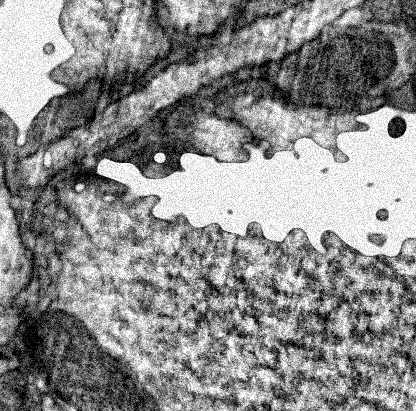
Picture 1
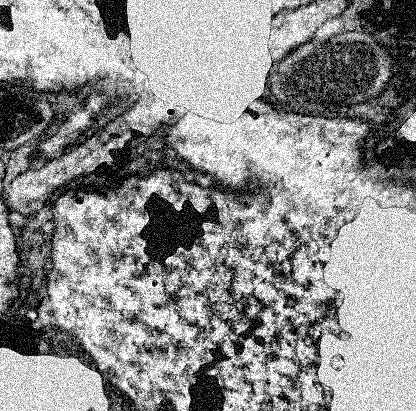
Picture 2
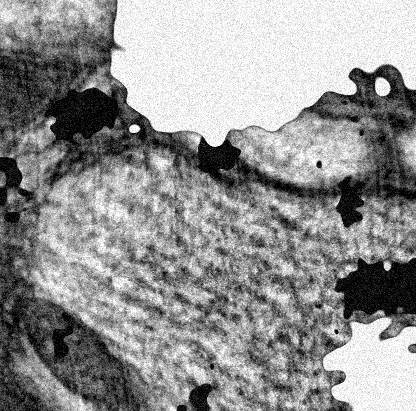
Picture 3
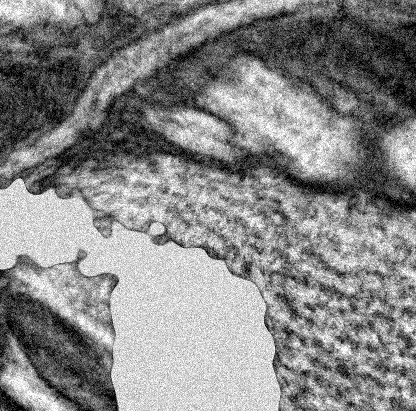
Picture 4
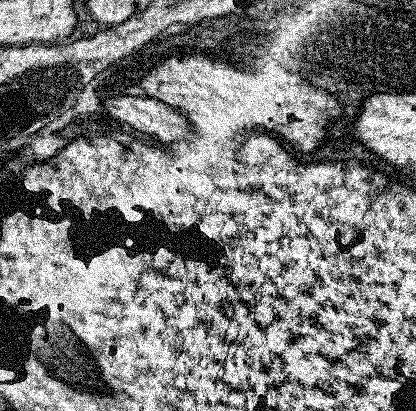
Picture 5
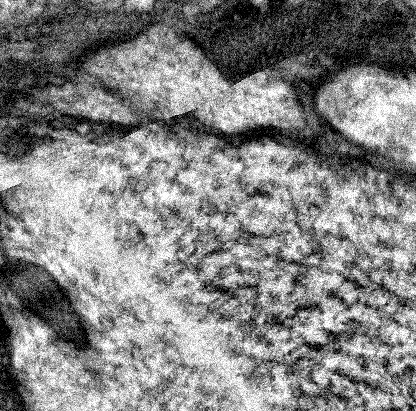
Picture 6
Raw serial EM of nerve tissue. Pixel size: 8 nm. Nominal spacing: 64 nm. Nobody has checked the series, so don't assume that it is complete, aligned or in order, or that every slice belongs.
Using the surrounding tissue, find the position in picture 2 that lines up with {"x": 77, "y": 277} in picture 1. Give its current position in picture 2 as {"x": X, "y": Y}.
{"x": 76, "y": 294}

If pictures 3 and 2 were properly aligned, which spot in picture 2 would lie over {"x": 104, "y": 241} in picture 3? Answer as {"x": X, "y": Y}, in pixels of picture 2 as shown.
{"x": 107, "y": 256}

